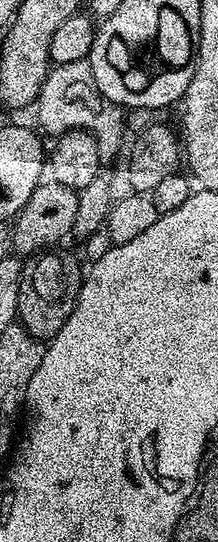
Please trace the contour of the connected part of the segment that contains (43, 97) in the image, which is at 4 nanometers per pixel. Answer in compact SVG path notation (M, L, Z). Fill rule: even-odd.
M87 60L54 65L41 86L39 99L33 105L34 112L39 119L38 127L44 133L47 131L62 134L72 132L75 128L83 128L89 134L93 134L93 138L97 138L97 150L104 162L111 162L123 144L124 109L109 102L99 93L93 82L91 65Z

